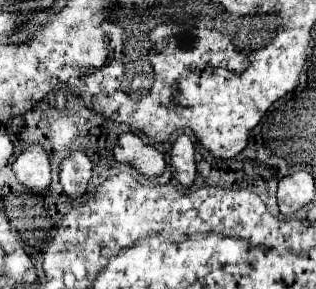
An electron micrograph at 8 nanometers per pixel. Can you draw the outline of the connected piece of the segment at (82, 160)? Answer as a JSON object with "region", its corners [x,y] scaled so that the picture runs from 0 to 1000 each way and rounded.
{"region":[[[231,526],[193,561],[193,644],[218,685],[244,692],[275,664],[288,581],[294,567],[263,526]]]}

